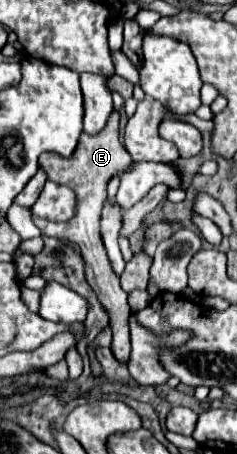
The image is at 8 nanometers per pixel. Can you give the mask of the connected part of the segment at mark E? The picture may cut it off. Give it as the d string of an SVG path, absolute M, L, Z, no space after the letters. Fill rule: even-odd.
M114 111L110 115L110 121L106 123L106 129L102 129L102 133L98 133L98 137L90 137L90 135L82 133L80 143L78 143L78 153L70 161L66 161L64 157L58 157L54 153L42 153L40 167L46 171L46 175L48 177L66 177L66 187L70 187L78 195L78 213L68 223L51 223L35 214L32 214L32 219L43 236L66 239L66 241L76 243L82 249L86 281L92 287L92 291L98 295L100 305L108 311L108 317L110 317L112 355L120 363L128 363L128 359L130 359L130 333L128 333L130 307L126 301L126 293L120 287L120 279L110 269L110 263L108 263L108 257L106 257L106 251L104 251L104 245L100 239L100 211L106 201L106 185L112 177L126 171L128 165L132 163L132 157L128 155L128 151L122 147L122 143L118 139L118 121L120 121L120 115L118 115L118 111Z

